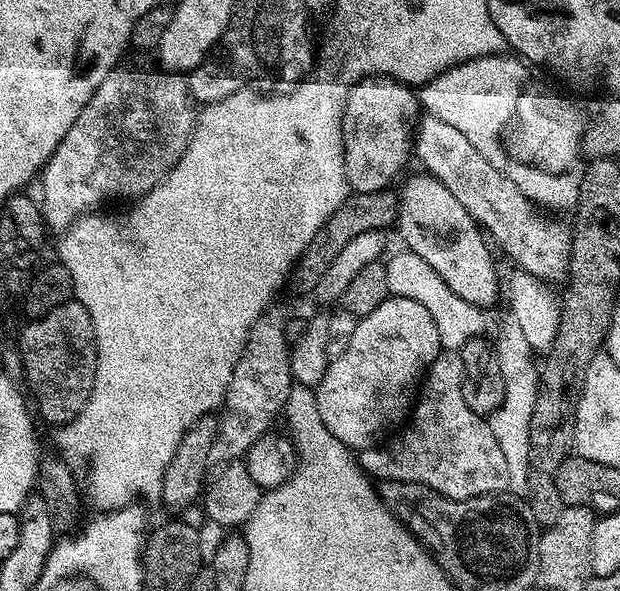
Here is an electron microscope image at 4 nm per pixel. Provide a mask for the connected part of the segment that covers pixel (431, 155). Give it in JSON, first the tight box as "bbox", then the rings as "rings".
{"bbox":[413,114,571,281],"rings":[[[424,114],[422,118],[418,120],[417,130],[413,135],[413,155],[416,160],[423,162],[422,170],[441,181],[441,185],[445,185],[445,189],[449,189],[449,193],[453,193],[453,197],[457,197],[457,201],[465,205],[465,213],[469,213],[471,220],[479,224],[496,248],[499,246],[516,263],[515,267],[520,272],[527,272],[540,281],[562,280],[568,274],[571,253],[571,231],[568,224],[566,227],[561,220],[550,219],[547,216],[550,214],[544,213],[531,200],[525,198],[519,191],[518,182],[512,176],[510,179],[509,176],[502,175],[491,164],[492,160],[488,156],[469,145],[469,137],[465,137],[465,133],[453,129],[453,125],[445,125],[445,121],[432,115]]]}

